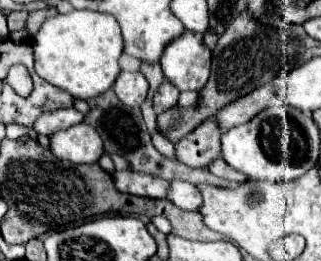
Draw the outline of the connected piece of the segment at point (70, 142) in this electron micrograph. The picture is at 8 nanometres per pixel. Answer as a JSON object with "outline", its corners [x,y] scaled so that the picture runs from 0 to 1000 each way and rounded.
{"outline":[[[271,471],[159,510],[153,548],[159,586],[178,609],[209,609],[221,625],[302,625],[321,594],[321,540],[308,510]]]}

